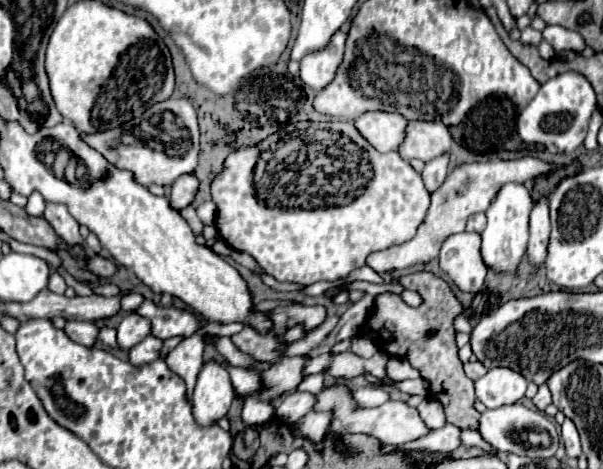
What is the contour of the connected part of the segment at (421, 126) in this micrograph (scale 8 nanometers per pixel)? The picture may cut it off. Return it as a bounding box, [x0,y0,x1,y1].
[397,120,453,162]

